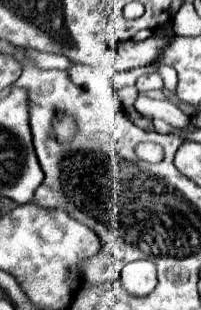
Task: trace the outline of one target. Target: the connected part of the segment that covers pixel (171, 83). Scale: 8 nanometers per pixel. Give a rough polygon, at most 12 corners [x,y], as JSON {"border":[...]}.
{"border":[[160,67],[166,89],[176,91],[176,71],[172,67]]}

